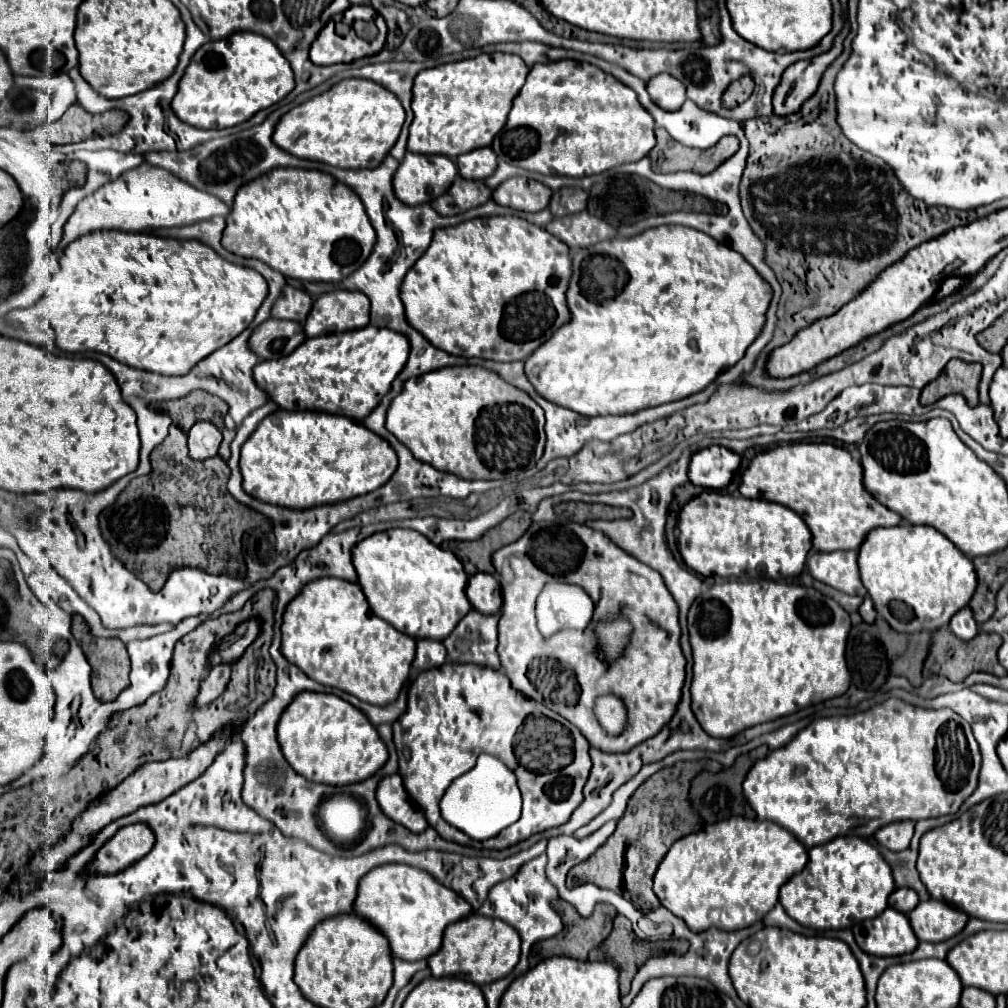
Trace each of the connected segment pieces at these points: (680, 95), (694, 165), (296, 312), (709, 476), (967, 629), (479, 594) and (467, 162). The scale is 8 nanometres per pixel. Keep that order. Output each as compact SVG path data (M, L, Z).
M660 73L660 75L652 77L646 83L646 91L648 91L650 99L666 111L680 109L680 105L686 101L684 85L676 77L670 77L668 73Z
M724 137L718 145L704 151L670 141L668 145L654 147L654 151L650 151L650 157L656 173L672 173L672 171L710 173L720 163L724 163L730 155L734 155L738 147L740 143L736 137Z
M286 285L282 291L282 297L278 297L278 301L272 307L272 317L304 323L310 309L312 309L312 297L306 291Z
M706 447L690 461L690 481L708 489L726 487L740 469L740 455L726 447Z
M970 607L968 609L960 609L952 621L950 621L950 631L962 639L962 641L972 641L978 635L978 623L974 621Z
M476 573L470 577L466 587L468 599L480 613L498 613L502 609L500 581L486 573Z
M490 147L474 149L474 153L466 153L458 157L456 167L462 177L482 181L482 179L488 179L496 171L496 155Z

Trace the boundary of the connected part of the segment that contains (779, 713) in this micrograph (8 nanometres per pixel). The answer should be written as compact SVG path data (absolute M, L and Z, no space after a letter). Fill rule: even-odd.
M726 581L710 587L688 613L690 645L694 653L692 709L698 723L712 737L734 737L764 721L792 715L804 707L840 697L852 683L846 665L846 643L852 623L848 611L814 587L760 581Z

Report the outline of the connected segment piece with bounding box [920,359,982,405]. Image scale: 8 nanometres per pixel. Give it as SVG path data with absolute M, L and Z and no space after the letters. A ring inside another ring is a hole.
M952 359L944 369L942 379L926 385L922 389L920 403L932 405L934 401L938 401L950 393L960 393L966 397L968 405L976 405L980 375L982 375L982 369L976 369L974 363L964 363L960 359Z

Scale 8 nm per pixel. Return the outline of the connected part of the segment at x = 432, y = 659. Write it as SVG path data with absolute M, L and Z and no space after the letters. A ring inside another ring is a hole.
M418 639L418 651L416 651L416 659L414 659L414 669L418 671L426 671L432 667L438 667L446 661L446 647L442 645L442 641L436 639Z

